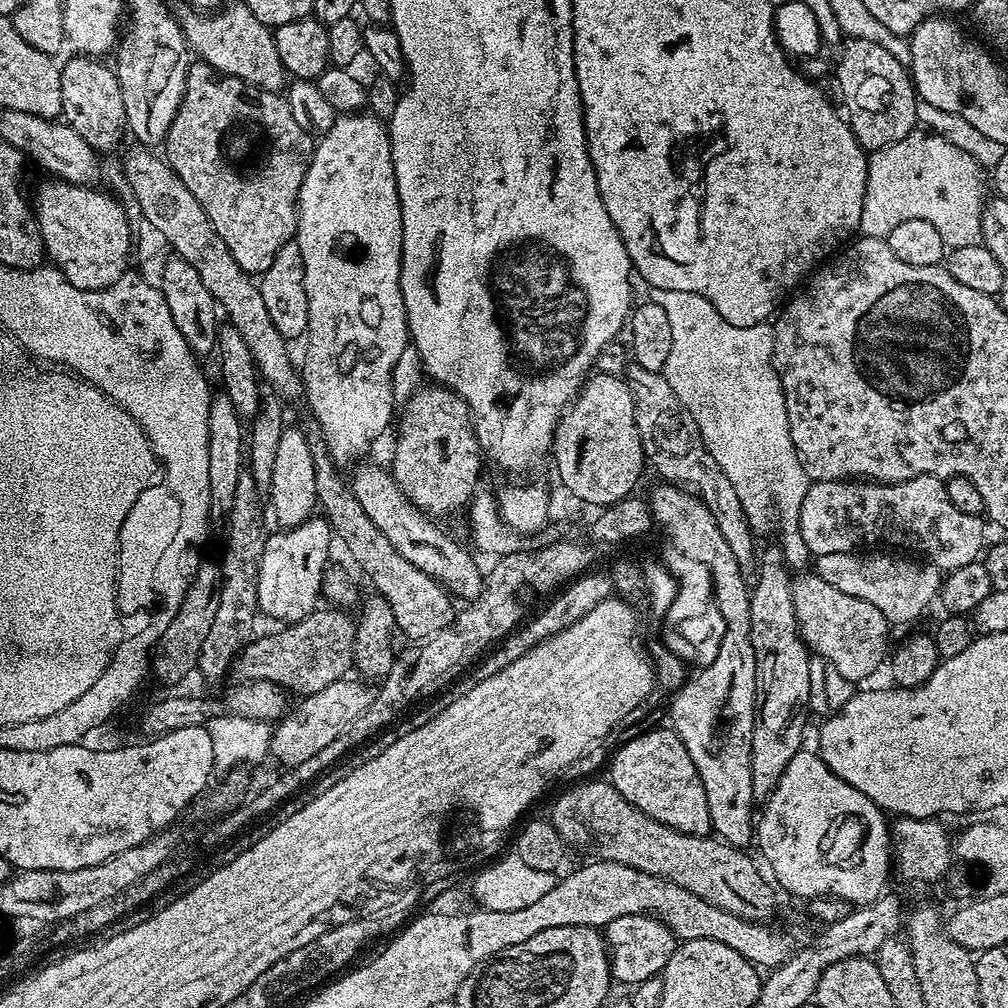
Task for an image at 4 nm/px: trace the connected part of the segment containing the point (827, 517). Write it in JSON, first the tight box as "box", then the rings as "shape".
{"box":[800,476,986,570],"shape":[[[915,476],[906,482],[898,482],[897,484],[869,482],[863,478],[854,480],[817,480],[809,483],[808,489],[806,490],[806,498],[802,498],[802,510],[800,511],[800,533],[802,534],[802,542],[806,542],[809,553],[811,553],[813,557],[821,556],[822,554],[859,552],[861,550],[891,550],[896,554],[903,554],[909,558],[923,560],[941,570],[951,570],[958,566],[966,566],[970,562],[981,559],[982,553],[986,548],[983,523],[985,524],[985,521],[981,519],[980,516],[962,514],[962,510],[958,510],[958,506],[954,506],[954,502],[950,502],[950,494],[946,494],[944,481],[939,480],[936,476]]]}

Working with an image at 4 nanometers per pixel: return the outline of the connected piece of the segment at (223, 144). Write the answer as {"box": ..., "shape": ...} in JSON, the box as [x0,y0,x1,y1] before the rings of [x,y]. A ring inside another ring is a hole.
{"box":[162,62,313,274],"shape":[[[192,62],[188,65],[184,101],[170,126],[168,137],[164,139],[162,152],[169,166],[174,170],[174,174],[178,174],[178,178],[182,178],[182,182],[186,182],[186,190],[190,190],[190,194],[194,194],[194,198],[198,198],[198,202],[202,202],[202,210],[206,210],[206,218],[210,218],[214,230],[218,230],[218,238],[222,238],[222,242],[226,242],[230,254],[234,254],[234,262],[238,262],[240,269],[246,273],[262,274],[268,269],[270,262],[274,262],[274,254],[278,254],[278,250],[282,250],[282,246],[289,244],[295,237],[300,187],[312,161],[313,147],[313,137],[309,136],[306,130],[302,130],[302,126],[298,126],[287,99],[280,92],[262,90],[258,86],[247,84],[233,76],[223,76],[221,72],[214,71],[209,64]]]}

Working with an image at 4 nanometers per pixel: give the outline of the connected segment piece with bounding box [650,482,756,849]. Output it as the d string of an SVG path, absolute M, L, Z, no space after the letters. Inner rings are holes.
M667 482L658 484L650 495L652 519L668 535L677 553L700 557L700 561L710 566L715 604L723 620L716 657L697 676L689 675L671 697L670 727L682 746L686 746L686 754L690 754L690 762L694 762L702 778L706 806L710 806L712 832L725 844L747 849L748 843L751 845L754 840L750 754L756 713L756 659L750 642L750 584L744 581L746 572L739 568L715 516L701 497L687 487Z

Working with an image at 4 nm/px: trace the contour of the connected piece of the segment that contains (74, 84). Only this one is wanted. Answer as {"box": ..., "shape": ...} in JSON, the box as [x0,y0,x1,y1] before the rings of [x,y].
{"box":[61,54,128,153],"shape":[[[74,54],[66,63],[61,65],[61,97],[62,97],[62,120],[63,123],[70,125],[90,146],[96,149],[97,153],[112,152],[120,144],[120,139],[126,136],[128,123],[126,122],[126,106],[122,106],[121,87],[118,86],[115,71],[95,57],[88,57],[83,54]]]}

